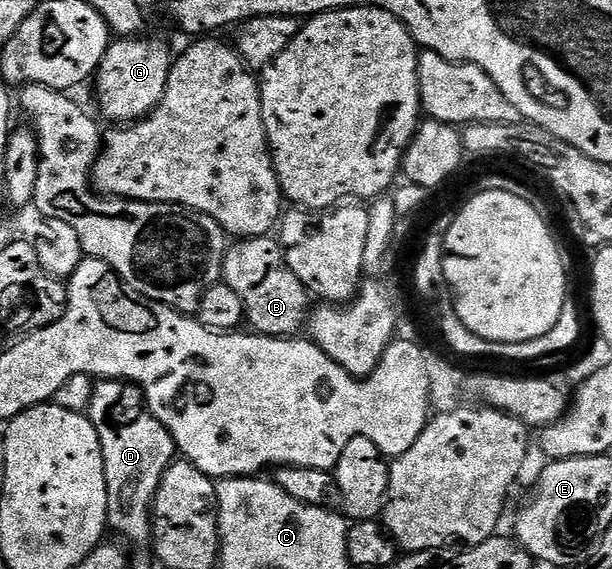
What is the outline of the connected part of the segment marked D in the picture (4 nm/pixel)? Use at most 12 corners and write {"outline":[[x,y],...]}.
{"outline":[[96,380],[110,532],[153,537],[173,435],[130,381]]}

